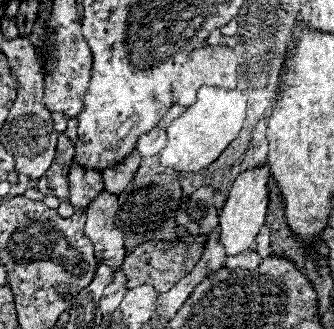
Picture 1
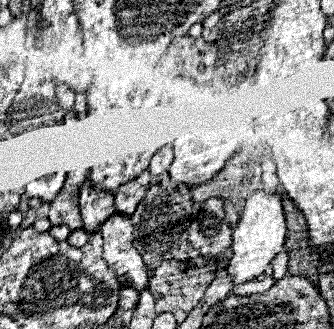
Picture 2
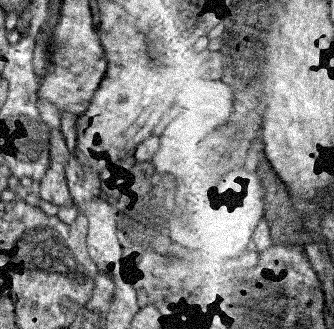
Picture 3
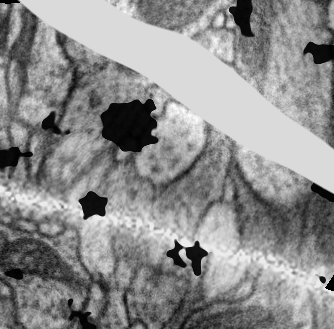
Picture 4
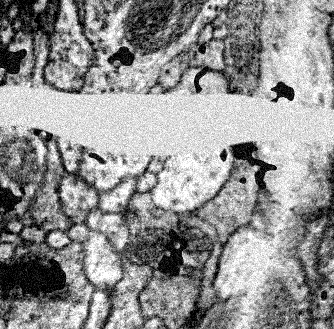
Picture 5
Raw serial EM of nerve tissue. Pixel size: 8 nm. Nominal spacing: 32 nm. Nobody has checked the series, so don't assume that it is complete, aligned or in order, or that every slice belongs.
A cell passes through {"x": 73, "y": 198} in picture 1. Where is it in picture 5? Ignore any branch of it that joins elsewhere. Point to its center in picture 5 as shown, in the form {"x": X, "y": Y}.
{"x": 78, "y": 200}

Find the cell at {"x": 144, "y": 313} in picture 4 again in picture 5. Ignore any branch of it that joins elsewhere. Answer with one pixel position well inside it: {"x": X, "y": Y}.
{"x": 171, "y": 295}

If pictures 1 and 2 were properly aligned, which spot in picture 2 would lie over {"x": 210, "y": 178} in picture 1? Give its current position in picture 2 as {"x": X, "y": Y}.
{"x": 221, "y": 190}

